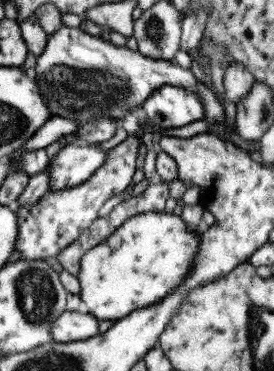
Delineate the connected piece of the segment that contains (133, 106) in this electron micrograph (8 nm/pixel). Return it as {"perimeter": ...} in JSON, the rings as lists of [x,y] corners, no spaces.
{"perimeter":[[[60,25],[59,29],[55,29],[55,32],[53,32],[53,34],[47,35],[47,42],[45,42],[45,48],[43,48],[43,52],[41,52],[39,56],[35,57],[35,67],[32,68],[30,72],[33,75],[33,79],[36,81],[40,94],[46,99],[45,105],[47,105],[47,111],[49,111],[49,117],[62,117],[73,121],[75,124],[79,126],[89,121],[97,121],[99,119],[115,119],[115,121],[118,121],[118,120],[121,121],[121,119],[123,119],[126,113],[135,114],[137,113],[137,111],[141,110],[141,103],[143,103],[142,101],[154,89],[157,89],[162,85],[176,85],[181,89],[185,89],[185,91],[196,93],[198,100],[201,102],[201,104],[203,104],[203,110],[205,110],[205,115],[203,115],[202,121],[204,121],[206,124],[213,125],[213,126],[222,125],[225,128],[225,131],[229,133],[229,135],[233,135],[236,133],[236,126],[234,124],[228,125],[224,121],[225,115],[223,115],[223,107],[219,105],[213,92],[211,92],[211,89],[207,87],[207,85],[203,84],[201,81],[197,80],[190,68],[183,69],[174,61],[154,60],[153,58],[143,57],[143,55],[140,55],[135,51],[130,51],[125,46],[117,47],[115,45],[112,45],[106,39],[106,37],[101,37],[101,36],[93,37],[93,35],[88,35],[87,33],[85,33],[85,31],[83,31],[82,27],[73,28],[73,27]]]}

